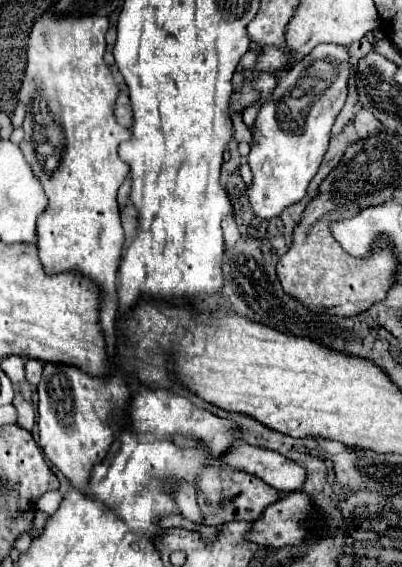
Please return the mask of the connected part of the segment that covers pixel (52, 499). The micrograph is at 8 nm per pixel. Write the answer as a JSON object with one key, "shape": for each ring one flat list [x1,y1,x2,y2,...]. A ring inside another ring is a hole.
{"shape":[[48,492,46,496,42,496,40,500,38,500,38,510,42,510,42,512,46,512,46,514,54,514,58,508,60,508,60,502,62,502,62,492]]}

